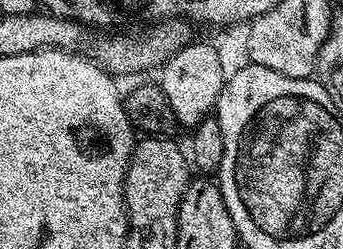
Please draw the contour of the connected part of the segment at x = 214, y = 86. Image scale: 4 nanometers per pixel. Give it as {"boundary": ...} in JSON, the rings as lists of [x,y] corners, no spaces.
{"boundary":[[[192,41],[184,49],[180,49],[168,62],[160,68],[160,86],[164,97],[168,97],[168,105],[172,105],[172,113],[184,128],[193,129],[200,121],[211,118],[218,106],[218,98],[222,92],[224,74],[222,75],[222,55],[210,43]]]}

